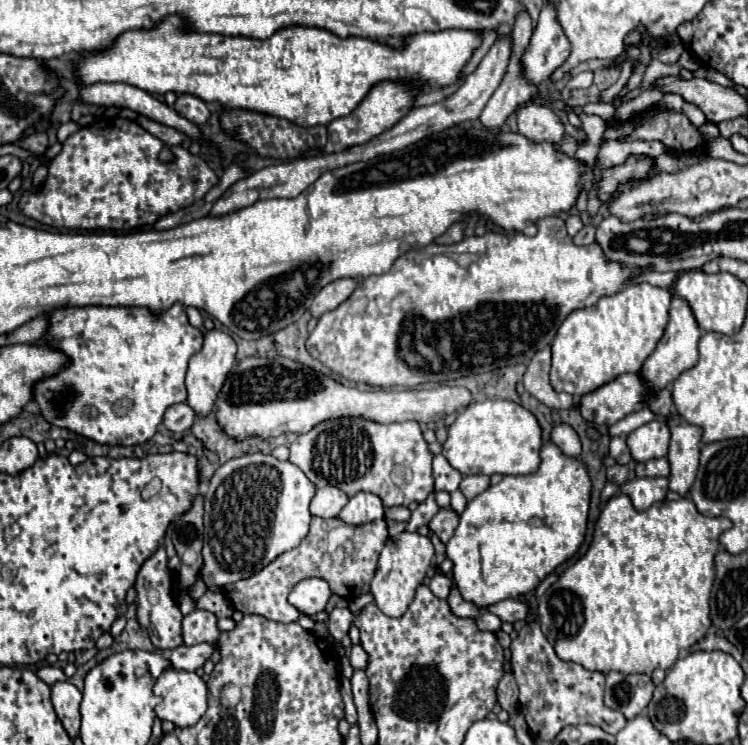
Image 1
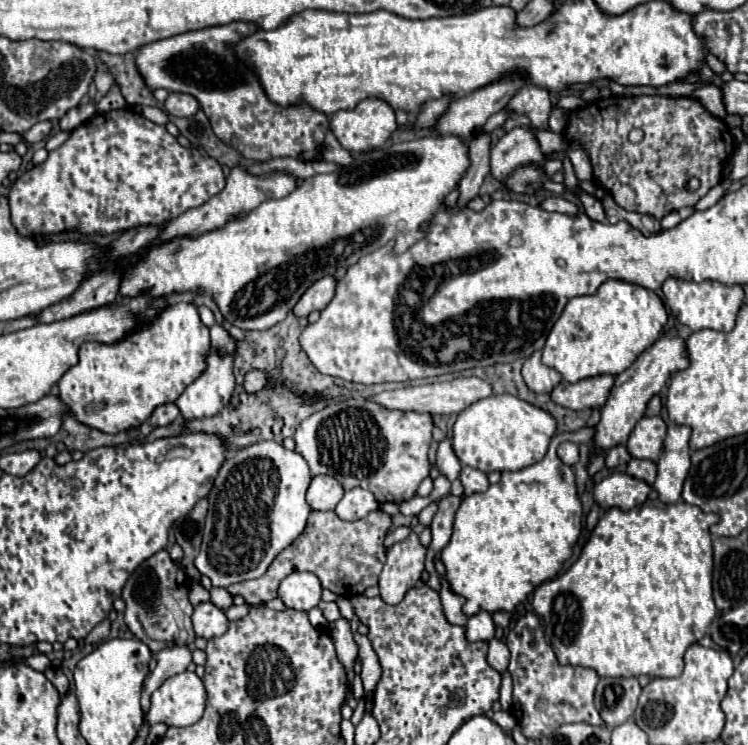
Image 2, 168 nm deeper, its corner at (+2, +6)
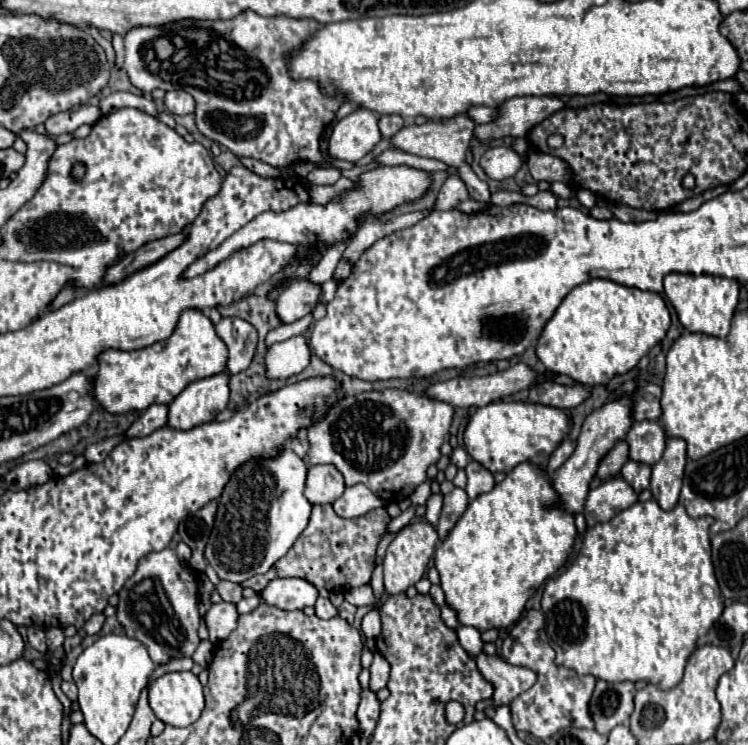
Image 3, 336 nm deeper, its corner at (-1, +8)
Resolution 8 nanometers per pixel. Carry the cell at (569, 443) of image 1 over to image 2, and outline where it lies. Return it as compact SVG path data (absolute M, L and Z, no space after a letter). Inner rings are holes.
M564 441L558 445L558 457L564 465L572 467L578 463L578 445L576 443L570 443L570 441Z

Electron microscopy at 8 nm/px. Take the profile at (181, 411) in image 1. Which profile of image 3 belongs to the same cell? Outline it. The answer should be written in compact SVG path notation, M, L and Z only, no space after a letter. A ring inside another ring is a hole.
M151 405L151 407L149 407L145 413L141 413L141 417L129 427L127 439L145 437L145 435L151 435L153 431L165 427L165 425L167 425L167 415L169 415L169 407L167 407L167 405Z

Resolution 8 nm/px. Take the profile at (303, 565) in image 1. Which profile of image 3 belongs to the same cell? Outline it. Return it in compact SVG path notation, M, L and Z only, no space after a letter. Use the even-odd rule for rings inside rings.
M313 505L309 525L301 533L301 537L295 541L295 545L289 549L289 553L283 559L279 559L267 573L251 577L249 581L243 581L241 587L251 587L255 593L261 593L267 587L267 583L277 577L301 577L313 583L317 589L327 589L335 593L347 593L353 587L367 585L375 569L377 545L381 537L385 535L389 521L391 517L383 507L373 509L367 515L357 517L357 519L343 519L333 511L331 505ZM311 535L319 535L323 541L319 557L309 557L305 553L305 541Z

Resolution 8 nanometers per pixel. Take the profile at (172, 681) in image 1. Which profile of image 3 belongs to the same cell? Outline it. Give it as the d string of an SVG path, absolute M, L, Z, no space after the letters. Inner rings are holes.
M191 671L167 673L149 683L149 705L165 725L189 727L205 707L203 685Z

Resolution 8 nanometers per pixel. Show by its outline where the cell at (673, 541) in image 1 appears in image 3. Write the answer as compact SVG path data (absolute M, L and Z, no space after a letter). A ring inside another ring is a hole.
M649 499L645 503L631 505L629 509L621 511L607 523L597 523L595 527L587 529L585 537L583 537L583 547L577 553L577 557L573 559L573 563L569 565L569 569L565 569L561 575L551 577L547 581L547 585L543 589L543 597L541 597L541 611L545 615L545 631L547 631L551 647L557 653L557 659L555 659L557 665L569 667L577 673L591 673L597 679L603 679L609 683L615 683L615 681L633 681L635 683L635 681L643 679L647 683L659 685L661 689L675 687L683 677L687 657L695 649L699 635L705 635L723 613L723 597L721 597L721 591L719 591L719 585L715 579L715 569L711 563L711 541L709 541L711 523L713 523L713 517L699 517L699 519L689 517L683 505L677 505L669 511L665 511L657 505L657 501Z

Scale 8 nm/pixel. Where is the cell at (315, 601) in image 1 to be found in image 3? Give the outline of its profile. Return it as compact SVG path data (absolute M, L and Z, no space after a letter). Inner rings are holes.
M297 577L287 579L273 579L269 585L261 591L261 597L267 605L279 607L279 609L305 609L309 605L315 605L319 591L313 583Z

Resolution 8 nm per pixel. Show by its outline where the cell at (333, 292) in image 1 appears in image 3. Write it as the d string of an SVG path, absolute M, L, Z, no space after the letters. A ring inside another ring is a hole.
M299 279L293 281L279 297L277 297L277 315L283 323L295 323L313 311L313 307L321 299L321 285Z

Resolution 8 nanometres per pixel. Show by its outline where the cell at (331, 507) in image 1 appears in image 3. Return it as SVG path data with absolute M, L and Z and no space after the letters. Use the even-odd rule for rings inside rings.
M315 465L309 467L305 497L313 505L333 503L345 491L345 481L333 465Z

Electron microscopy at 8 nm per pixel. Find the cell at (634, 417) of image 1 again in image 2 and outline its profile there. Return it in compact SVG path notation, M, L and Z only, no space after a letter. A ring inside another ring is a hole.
M594 427L556 434L542 461L520 471L504 471L500 483L490 485L484 493L474 493L462 499L462 505L456 513L452 539L442 549L442 563L446 567L446 581L452 593L466 599L462 607L464 615L472 617L480 611L514 611L538 585L554 579L562 565L572 557L574 545L582 531L582 505L580 497L576 495L574 473L558 459L556 447L566 440L577 444L590 443L593 436Z

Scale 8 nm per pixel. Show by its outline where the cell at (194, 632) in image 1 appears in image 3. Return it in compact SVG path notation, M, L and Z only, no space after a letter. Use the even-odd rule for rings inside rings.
M213 603L205 613L205 625L209 629L209 641L213 645L221 643L235 627L239 613L233 603Z

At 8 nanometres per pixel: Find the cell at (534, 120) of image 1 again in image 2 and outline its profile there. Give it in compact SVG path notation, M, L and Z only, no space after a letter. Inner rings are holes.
M516 127L492 147L490 175L502 181L514 173L516 167L526 163L544 163L544 155L534 137L534 131Z

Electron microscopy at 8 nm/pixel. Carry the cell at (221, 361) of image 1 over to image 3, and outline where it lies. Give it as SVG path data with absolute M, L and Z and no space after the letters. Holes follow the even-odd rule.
M225 371L189 383L169 405L169 427L193 429L213 421L229 403L229 375Z

